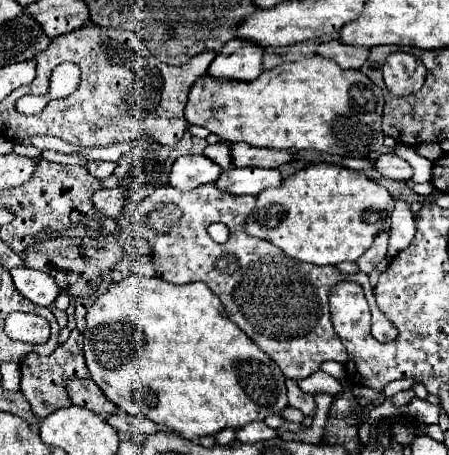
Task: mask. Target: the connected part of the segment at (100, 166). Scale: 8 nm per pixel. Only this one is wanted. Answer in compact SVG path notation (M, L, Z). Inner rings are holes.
M90 161L90 163L88 163L90 175L96 177L96 179L100 179L100 181L106 179L108 175L112 175L114 167L116 167L116 163L110 163L110 161Z

